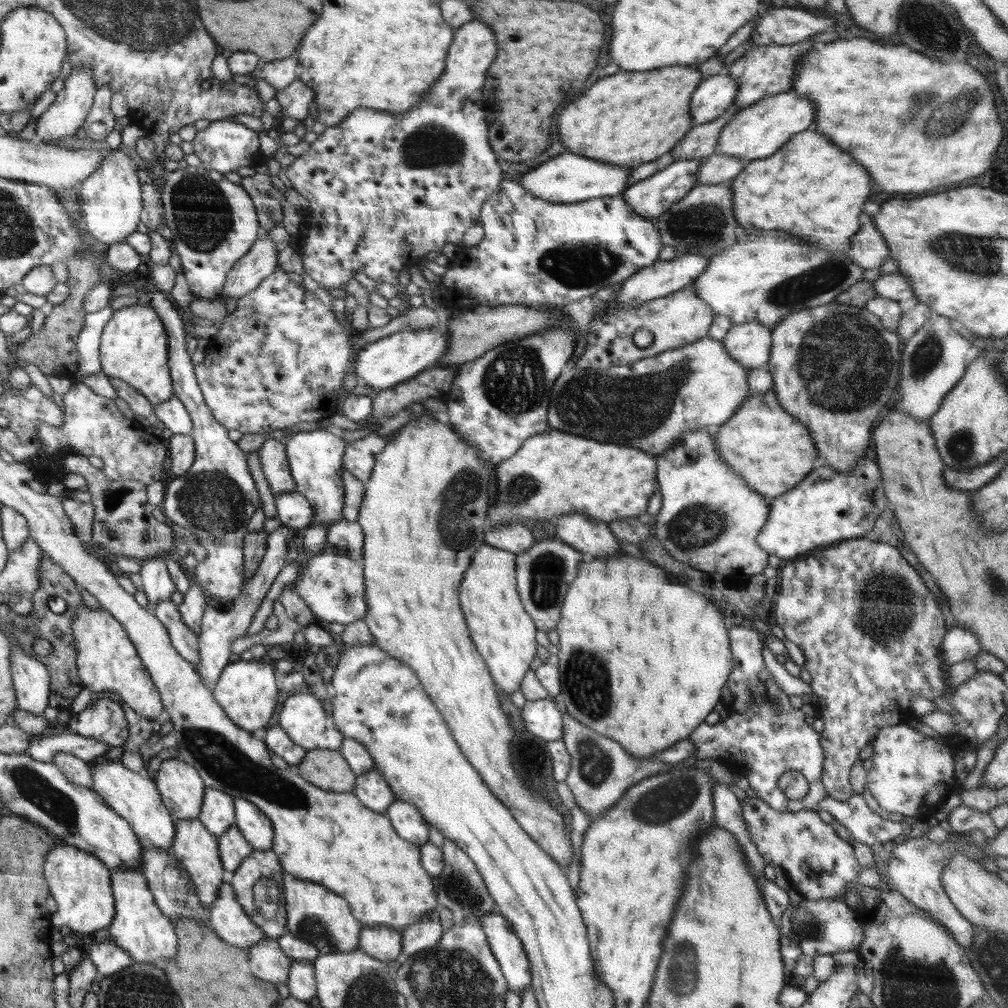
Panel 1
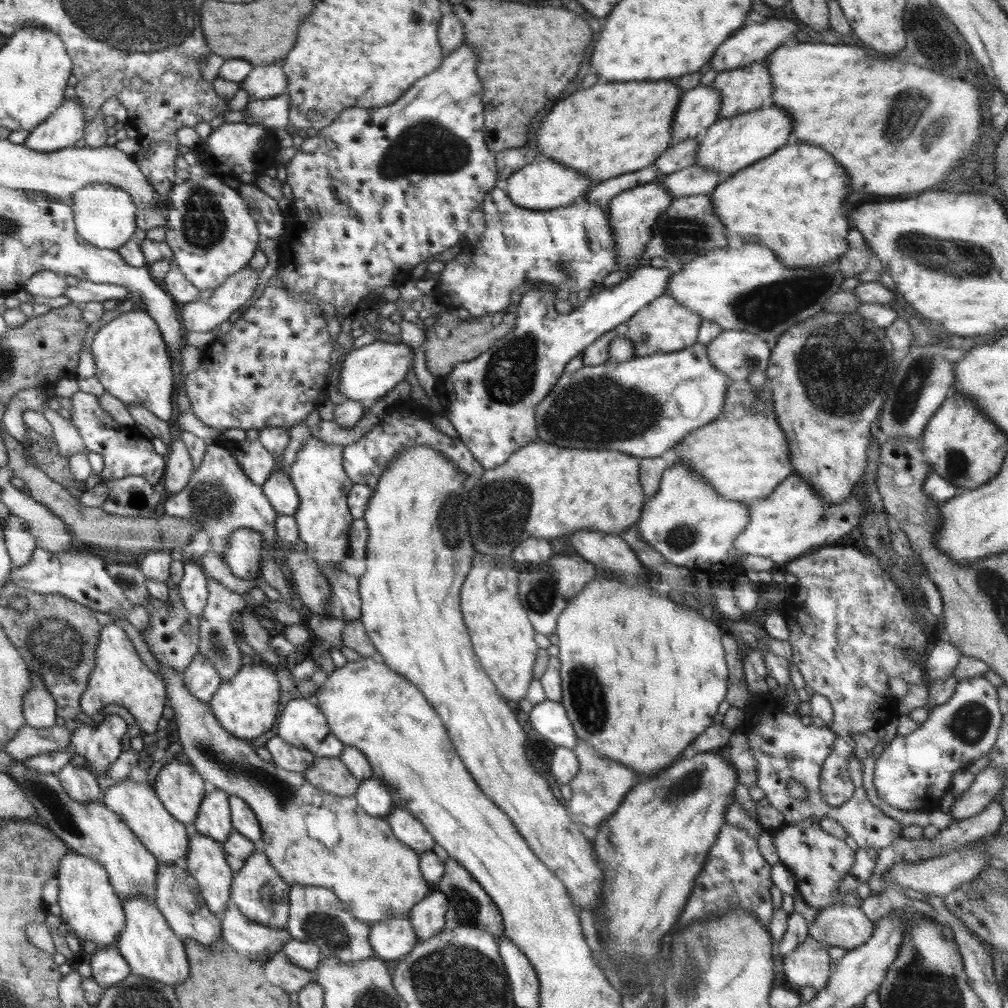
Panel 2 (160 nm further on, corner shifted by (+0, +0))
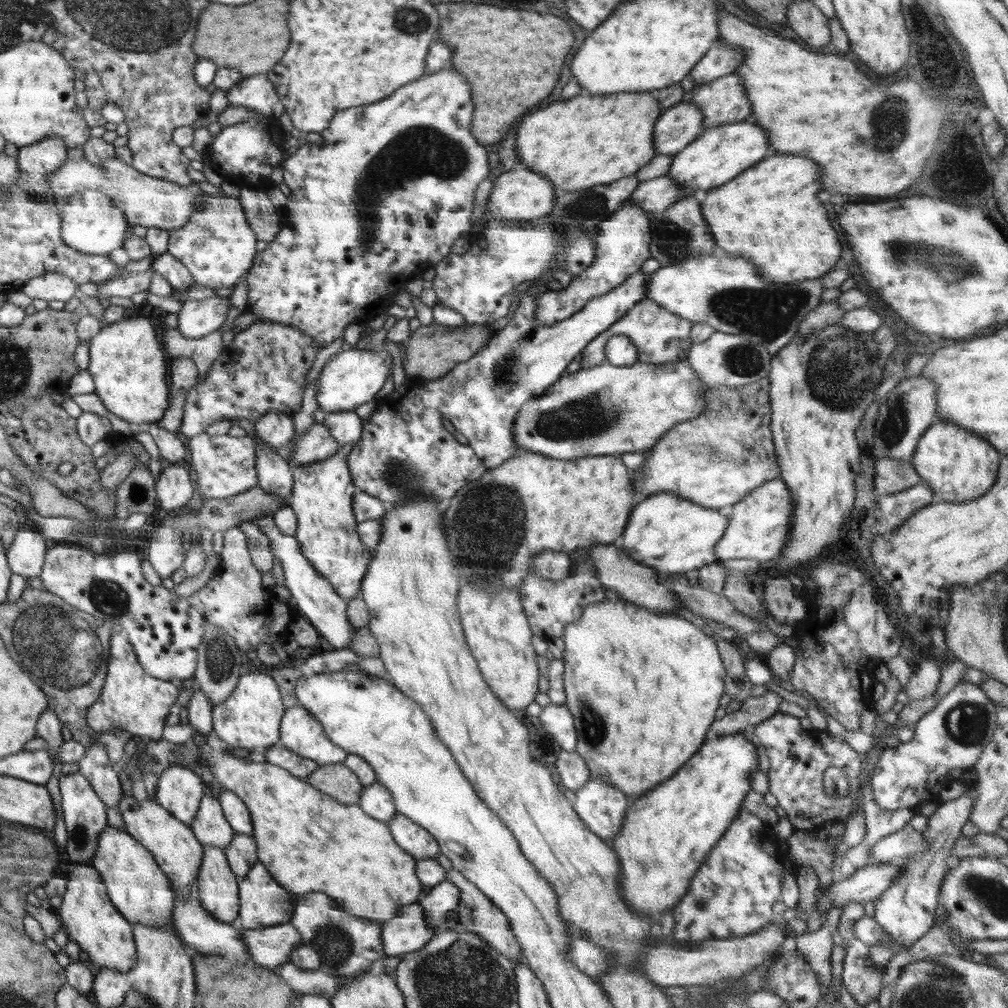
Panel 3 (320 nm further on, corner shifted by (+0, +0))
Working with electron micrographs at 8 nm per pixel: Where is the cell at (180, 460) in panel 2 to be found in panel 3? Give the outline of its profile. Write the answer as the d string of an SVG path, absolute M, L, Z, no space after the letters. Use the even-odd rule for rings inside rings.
M187 461L165 463L155 481L155 491L160 506L174 513L192 498L192 479Z

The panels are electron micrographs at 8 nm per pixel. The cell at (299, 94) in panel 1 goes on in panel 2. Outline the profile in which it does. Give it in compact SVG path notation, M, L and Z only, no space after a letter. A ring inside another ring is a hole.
M283 92L272 98L249 101L245 111L250 120L258 120L258 125L282 128L289 123L290 107L289 94Z

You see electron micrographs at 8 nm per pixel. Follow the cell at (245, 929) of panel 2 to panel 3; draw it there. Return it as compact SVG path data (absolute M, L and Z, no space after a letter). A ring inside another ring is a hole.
M291 923L274 925L264 928L243 928L237 925L241 932L241 937L246 943L251 960L260 966L270 968L276 973L279 973L281 965L289 962L291 955L295 950L303 945L303 936L298 929Z

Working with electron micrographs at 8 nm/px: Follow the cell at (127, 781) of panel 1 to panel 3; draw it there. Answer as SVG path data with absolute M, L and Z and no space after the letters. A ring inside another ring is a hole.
M127 789L119 802L119 812L128 833L131 833L136 840L140 841L140 844L144 845L144 848L152 853L152 856L155 856L159 867L170 878L175 894L183 894L183 896L191 894L191 884L196 881L197 874L201 870L205 852L204 844L200 842L192 828L172 816L155 799L148 798L140 802Z

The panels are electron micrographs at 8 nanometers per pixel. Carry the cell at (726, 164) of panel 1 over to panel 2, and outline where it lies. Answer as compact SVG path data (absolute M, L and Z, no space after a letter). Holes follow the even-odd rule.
M695 165L664 175L664 187L674 199L698 194L709 194L720 184L720 175L712 169Z

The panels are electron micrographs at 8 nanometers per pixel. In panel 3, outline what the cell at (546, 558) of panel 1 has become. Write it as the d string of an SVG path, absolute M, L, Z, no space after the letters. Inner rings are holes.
M580 564L572 570L572 574L562 580L545 579L529 571L519 586L519 595L532 633L548 640L562 639L564 629L569 624L578 622L587 606L602 602L606 598L605 587L597 574L594 574L596 571L588 564Z

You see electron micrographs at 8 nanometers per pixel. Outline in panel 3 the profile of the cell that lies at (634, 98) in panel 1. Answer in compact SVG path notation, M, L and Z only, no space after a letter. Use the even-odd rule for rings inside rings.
M656 91L616 92L615 94L588 94L582 92L566 102L550 104L524 118L524 126L516 130L516 153L521 167L540 173L550 180L552 189L558 194L572 190L587 190L597 185L608 185L621 178L635 175L655 158L653 134L655 122L662 114Z

